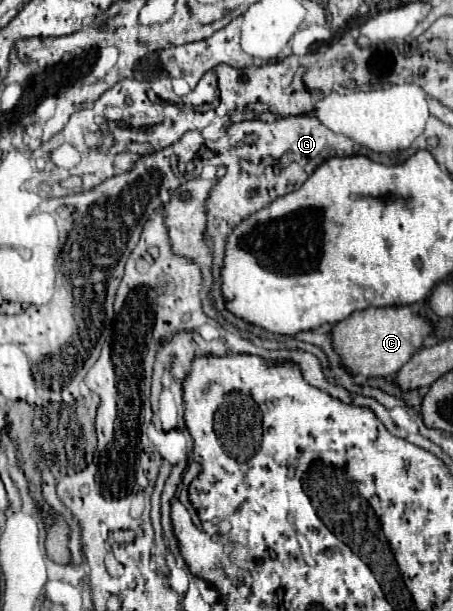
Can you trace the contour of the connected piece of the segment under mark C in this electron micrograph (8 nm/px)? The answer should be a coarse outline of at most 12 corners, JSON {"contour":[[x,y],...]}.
{"contour":[[409,306],[367,308],[331,328],[353,376],[393,376],[431,322]]}

